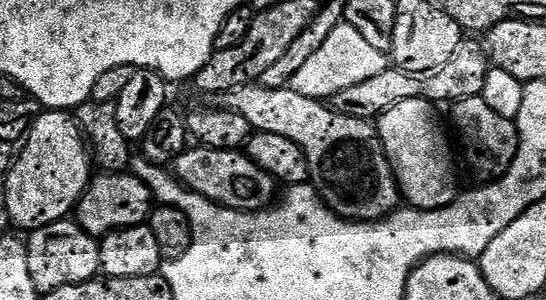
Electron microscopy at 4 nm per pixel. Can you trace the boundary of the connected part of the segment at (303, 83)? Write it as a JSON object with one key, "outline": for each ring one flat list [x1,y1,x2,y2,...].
{"outline":[[342,23,334,27,334,31,330,31,326,43,322,43,322,47,318,47,318,51,314,51,314,55,299,68,290,88,298,91,298,95,330,99,338,91,354,87,354,83,366,83,366,79,379,75,389,65,389,58,382,51,370,47,370,43,366,43,366,39,362,39,362,35,354,31,354,27]]}

